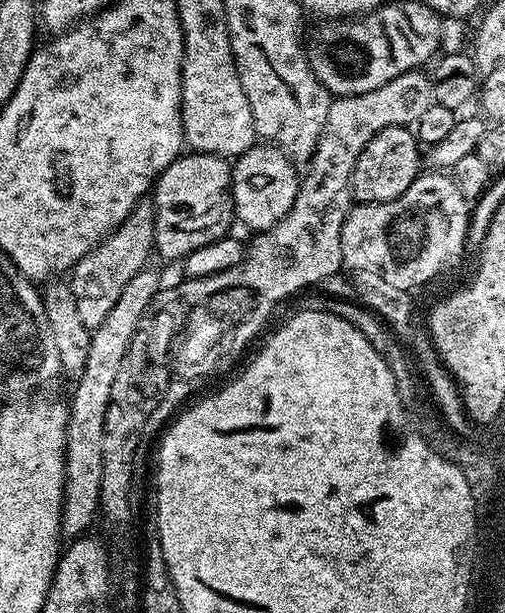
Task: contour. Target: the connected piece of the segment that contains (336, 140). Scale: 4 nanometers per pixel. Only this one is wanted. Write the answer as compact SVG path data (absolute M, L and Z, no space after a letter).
M412 69L408 73L398 75L398 79L390 79L390 83L382 83L382 87L374 87L374 91L366 91L362 95L336 97L330 103L330 115L326 115L326 127L322 127L322 135L318 139L312 157L306 162L303 170L300 190L294 199L294 207L273 229L257 232L247 246L244 259L254 259L254 263L264 263L256 267L258 271L268 273L270 281L280 281L280 303L287 302L299 289L308 289L319 281L335 275L344 265L342 255L342 223L346 223L348 212L353 207L352 172L354 163L358 163L358 155L378 135L378 131L386 131L386 127L399 125L415 126L418 119L426 112L426 107L434 104L432 100L433 78L420 69Z

